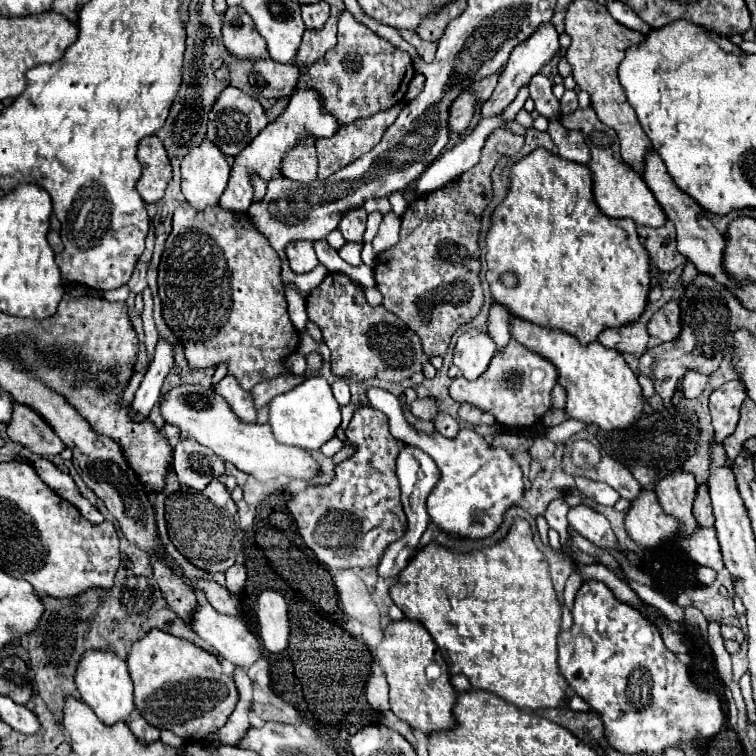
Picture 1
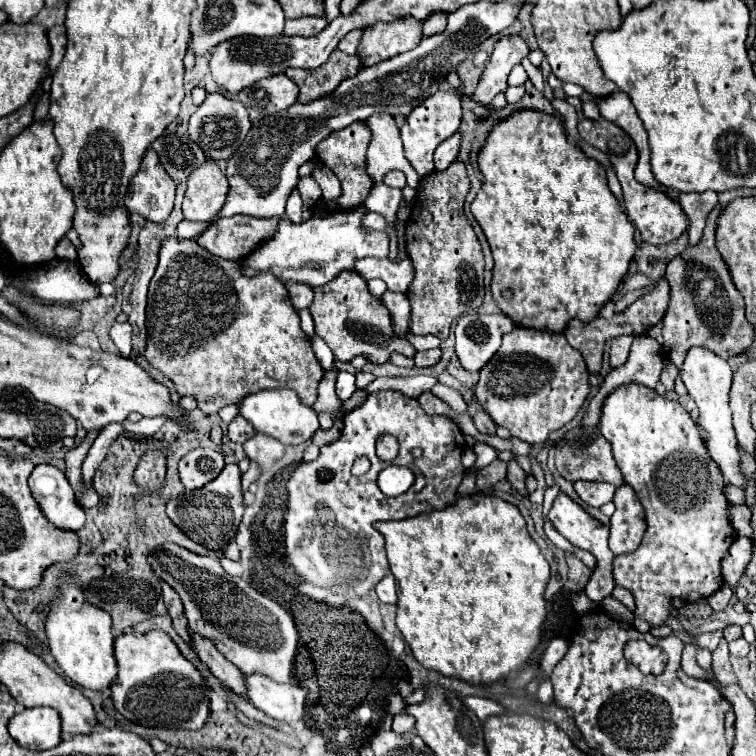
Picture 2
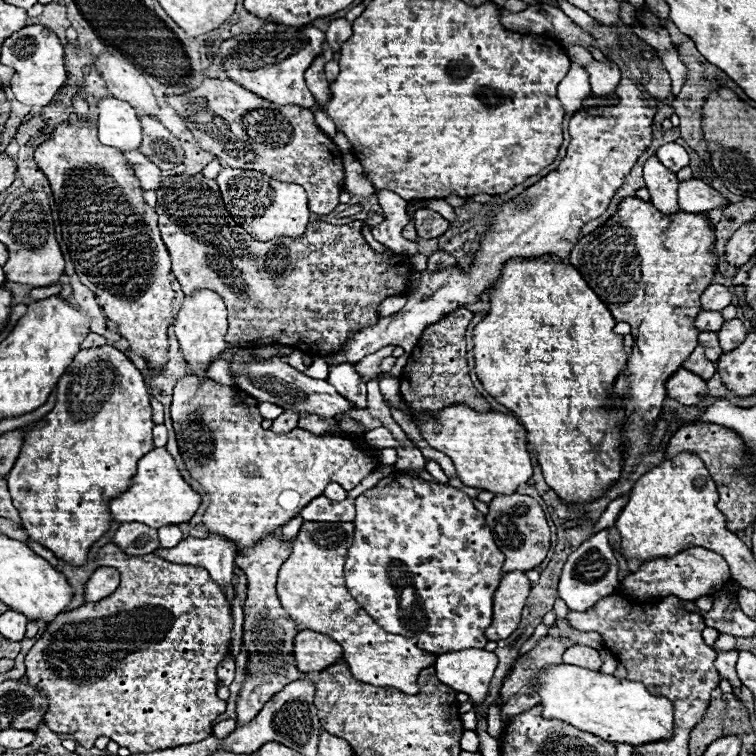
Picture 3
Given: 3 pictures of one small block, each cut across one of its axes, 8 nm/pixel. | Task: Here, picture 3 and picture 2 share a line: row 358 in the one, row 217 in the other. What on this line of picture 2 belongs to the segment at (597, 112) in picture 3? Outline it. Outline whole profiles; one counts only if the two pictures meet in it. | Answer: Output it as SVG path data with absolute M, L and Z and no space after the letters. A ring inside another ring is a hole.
M364 206L354 212L328 214L326 218L312 218L302 224L292 224L290 220L280 220L274 238L262 242L252 254L242 260L246 276L256 276L258 272L272 272L284 284L304 282L310 286L322 286L336 278L342 270L354 270L358 258L388 258L388 234L386 232L364 232L360 220L364 216Z

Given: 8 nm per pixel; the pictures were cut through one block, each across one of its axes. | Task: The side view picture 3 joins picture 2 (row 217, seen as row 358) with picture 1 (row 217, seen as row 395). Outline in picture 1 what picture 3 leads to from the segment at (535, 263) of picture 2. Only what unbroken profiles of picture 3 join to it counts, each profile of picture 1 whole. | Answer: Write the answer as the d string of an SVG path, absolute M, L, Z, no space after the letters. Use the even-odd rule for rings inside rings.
M536 148L534 152L530 152L528 156L524 156L520 162L516 162L510 170L510 188L502 200L500 206L496 206L496 210L490 216L490 230L486 234L486 264L488 264L488 284L490 284L490 292L492 298L502 304L512 316L518 316L522 320L528 320L536 326L544 326L544 328L556 328L562 332L568 332L572 336L576 336L582 344L590 344L598 340L598 334L604 328L616 328L620 324L628 324L634 318L638 318L646 306L646 298L648 298L648 286L650 286L650 270L648 270L648 252L644 250L644 246L640 244L638 232L636 232L636 224L632 220L616 220L610 218L606 214L602 214L602 210L594 204L594 192L592 192L592 172L588 166L584 164L576 164L570 160L564 160L552 152L548 152L546 148ZM502 272L516 272L518 274L518 288L516 290L506 290L500 284L500 274Z

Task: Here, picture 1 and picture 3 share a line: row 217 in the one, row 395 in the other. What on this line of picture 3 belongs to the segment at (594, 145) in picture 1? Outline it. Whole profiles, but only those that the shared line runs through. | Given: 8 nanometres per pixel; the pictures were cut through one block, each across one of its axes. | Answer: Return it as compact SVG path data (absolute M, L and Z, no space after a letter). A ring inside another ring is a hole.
M626 196L618 204L618 210L592 234L580 238L570 252L570 264L584 276L584 280L594 288L600 300L608 306L612 316L620 322L632 326L635 345L628 358L626 368L614 382L610 400L624 400L626 416L638 414L646 422L652 422L660 416L662 402L666 398L666 380L682 366L686 356L692 354L692 348L698 344L700 330L694 326L696 316L700 314L700 292L708 288L712 278L718 274L720 256L712 250L716 244L716 230L710 224L706 214L662 214L650 202L644 202L636 196Z

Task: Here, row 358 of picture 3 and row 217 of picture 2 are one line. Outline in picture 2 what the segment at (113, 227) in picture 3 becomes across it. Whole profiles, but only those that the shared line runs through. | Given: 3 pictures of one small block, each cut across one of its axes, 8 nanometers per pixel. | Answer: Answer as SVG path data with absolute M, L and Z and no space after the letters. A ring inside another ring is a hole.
M144 152L138 172L130 180L126 208L130 214L142 214L150 222L164 222L174 206L176 184L160 164L156 152Z

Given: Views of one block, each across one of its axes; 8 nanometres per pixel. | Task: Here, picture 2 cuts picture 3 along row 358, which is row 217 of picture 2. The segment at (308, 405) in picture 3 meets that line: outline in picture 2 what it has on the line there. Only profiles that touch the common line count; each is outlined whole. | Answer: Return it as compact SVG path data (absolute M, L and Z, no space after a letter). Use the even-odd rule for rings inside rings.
M232 216L222 218L208 226L208 230L198 238L198 244L210 254L226 260L242 260L256 248L256 242L272 236L278 216L272 220L260 220L254 216Z

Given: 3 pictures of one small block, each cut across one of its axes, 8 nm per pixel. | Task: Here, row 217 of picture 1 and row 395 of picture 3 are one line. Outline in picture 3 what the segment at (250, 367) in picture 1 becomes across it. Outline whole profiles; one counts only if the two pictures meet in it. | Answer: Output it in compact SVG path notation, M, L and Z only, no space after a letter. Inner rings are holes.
M192 374L176 382L172 400L172 422L182 460L190 478L200 482L210 498L202 526L208 534L230 540L238 552L288 524L304 504L324 492L326 484L338 482L344 490L352 490L380 466L376 450L364 450L348 436L318 436L302 428L288 434L264 430L256 404L242 390L224 388L214 380L200 384ZM284 492L298 496L296 510L280 504Z

